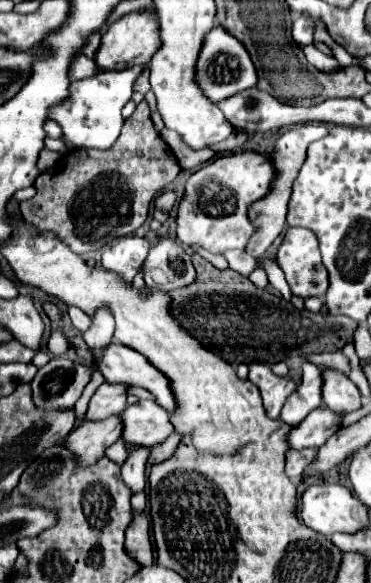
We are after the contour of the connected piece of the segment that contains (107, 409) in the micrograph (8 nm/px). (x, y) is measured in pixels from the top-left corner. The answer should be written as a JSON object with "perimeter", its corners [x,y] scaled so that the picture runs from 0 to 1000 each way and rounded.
{"perimeter":[[[280,655],[243,683],[232,717],[286,717],[302,710],[323,710],[340,700],[340,672],[345,672],[340,659]]]}

